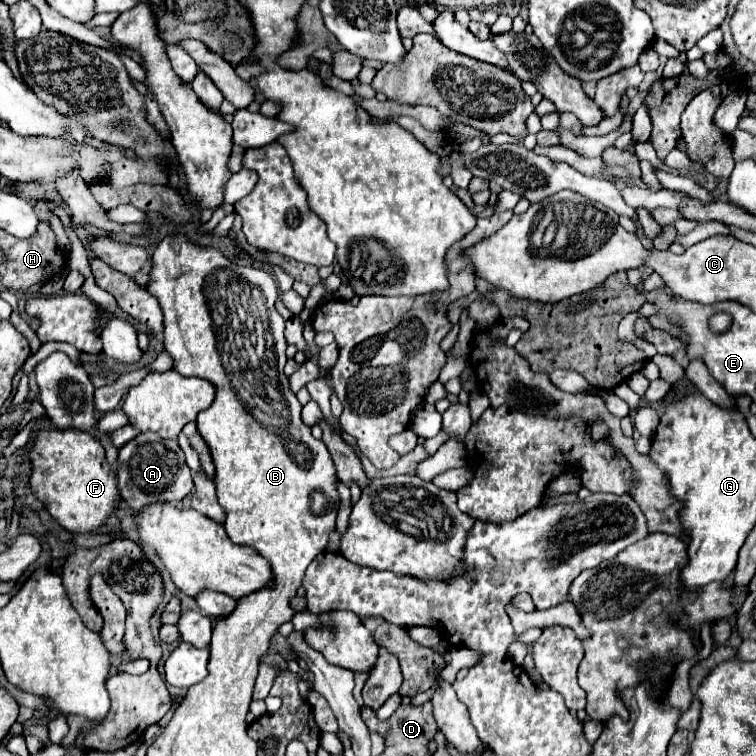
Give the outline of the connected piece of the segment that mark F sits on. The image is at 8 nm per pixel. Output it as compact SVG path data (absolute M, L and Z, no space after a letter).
M40 431L30 459L34 467L30 487L64 529L72 533L92 533L120 507L116 469L108 465L104 447L92 435L80 431Z

